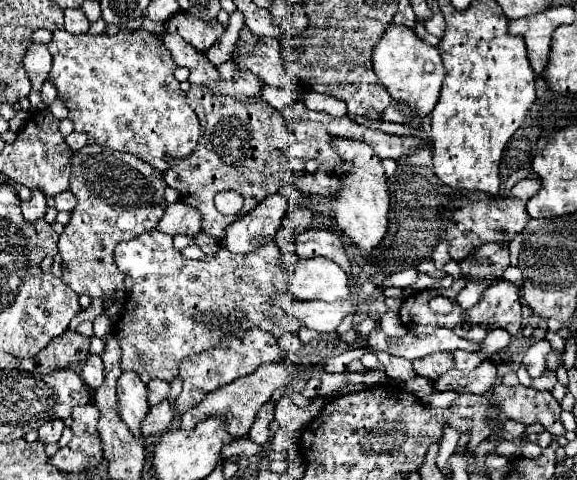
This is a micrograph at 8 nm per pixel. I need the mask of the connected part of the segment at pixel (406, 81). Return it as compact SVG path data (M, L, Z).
M391 23L383 31L377 45L373 47L371 61L373 61L375 75L385 85L385 89L391 93L393 99L401 99L403 103L417 107L417 111L421 111L421 113L433 111L433 107L439 99L441 83L445 79L445 69L443 69L437 47L419 39L413 29Z

